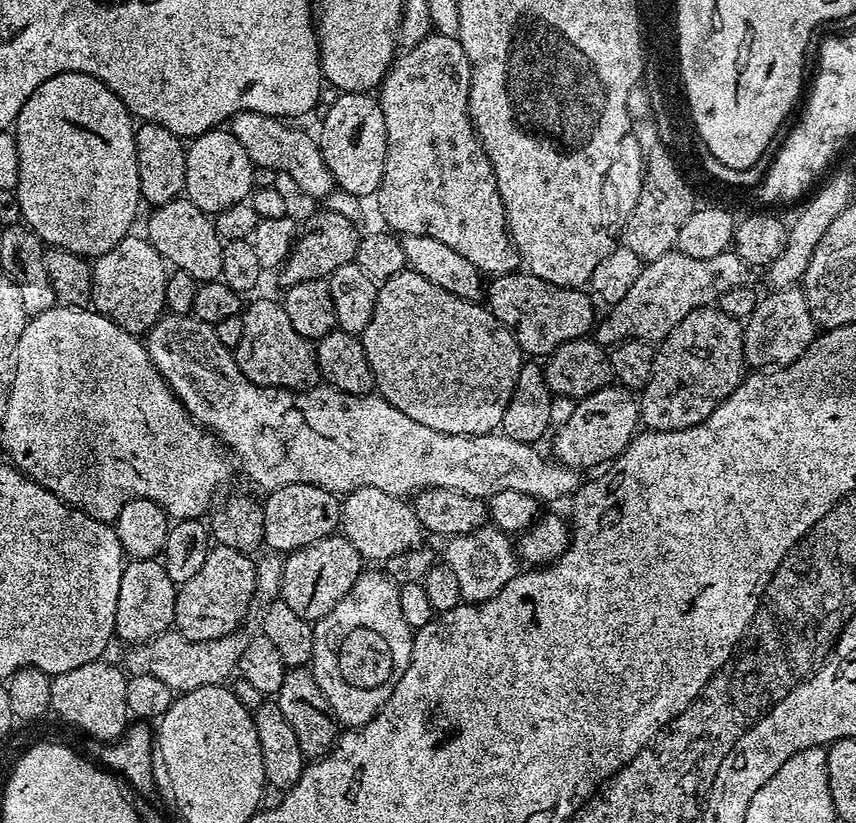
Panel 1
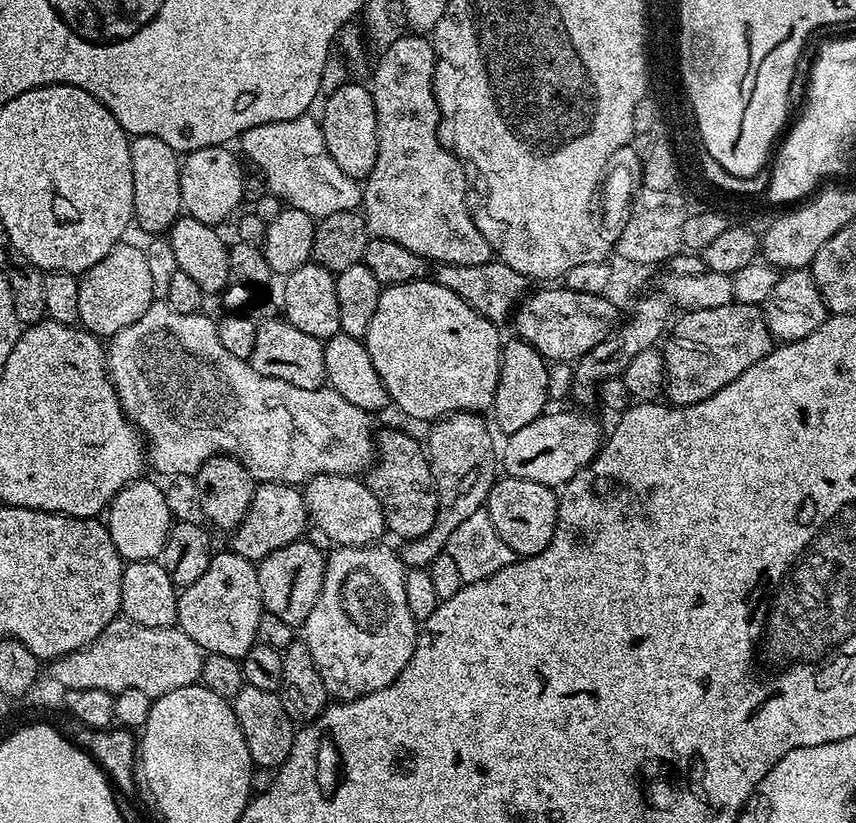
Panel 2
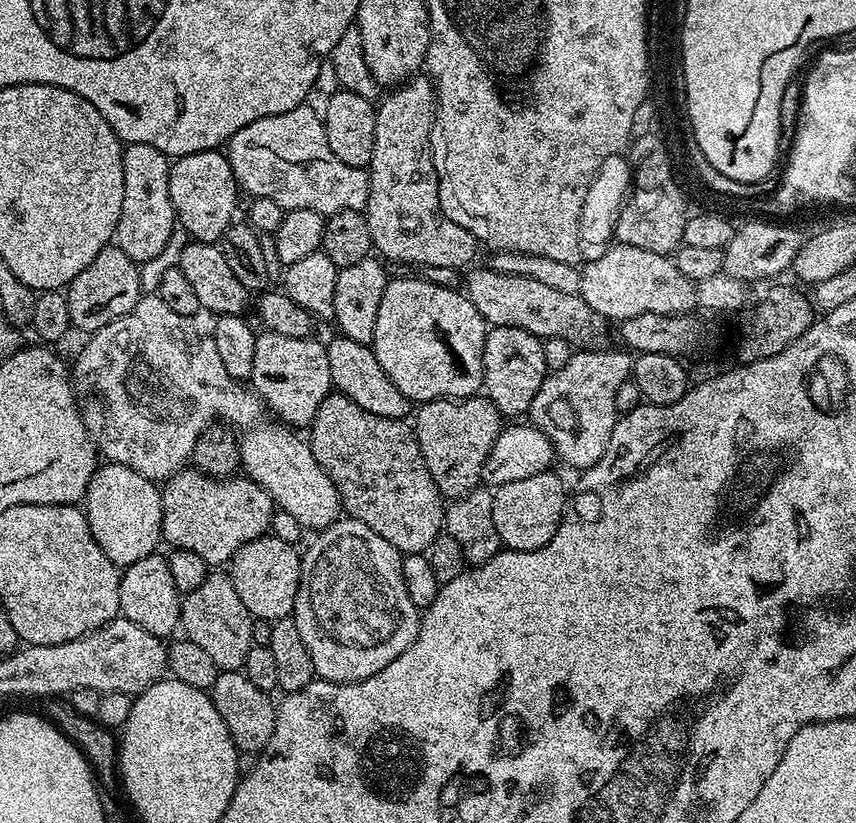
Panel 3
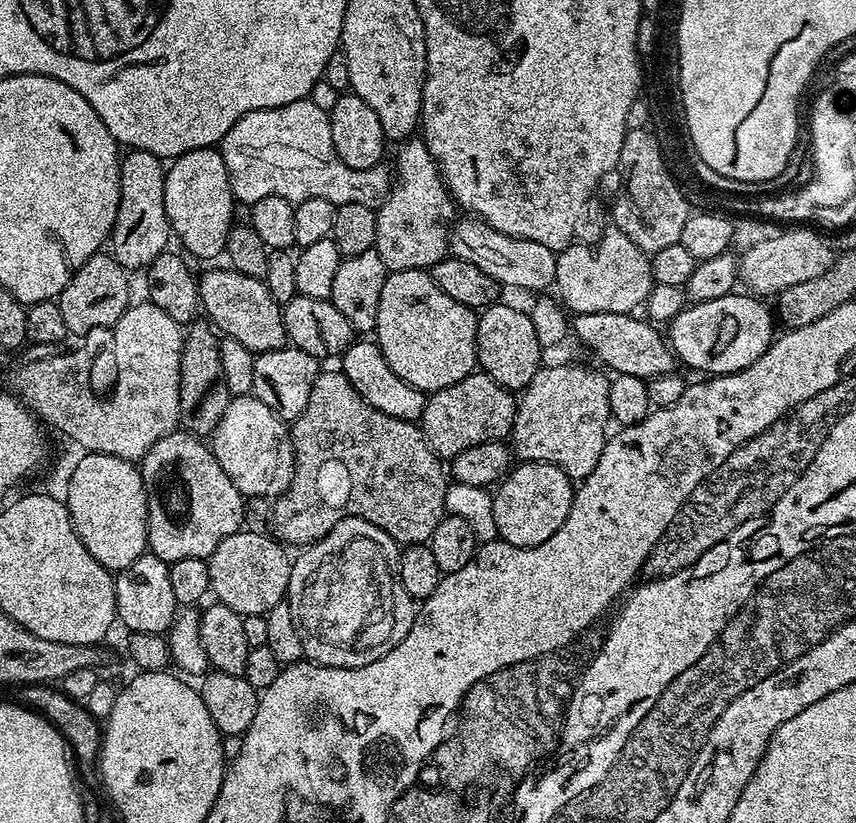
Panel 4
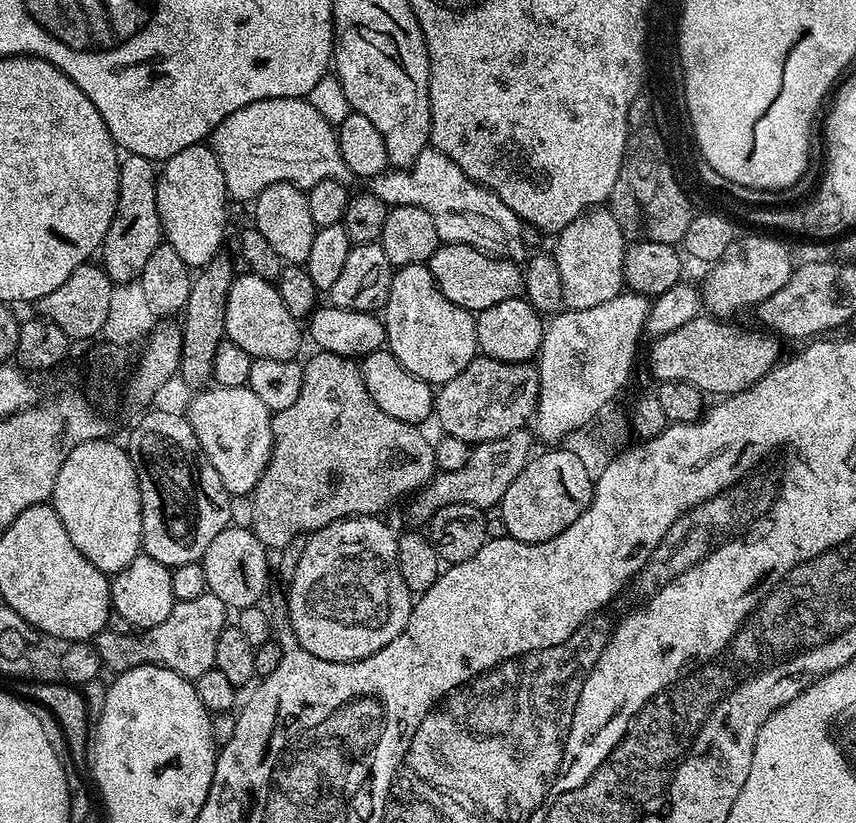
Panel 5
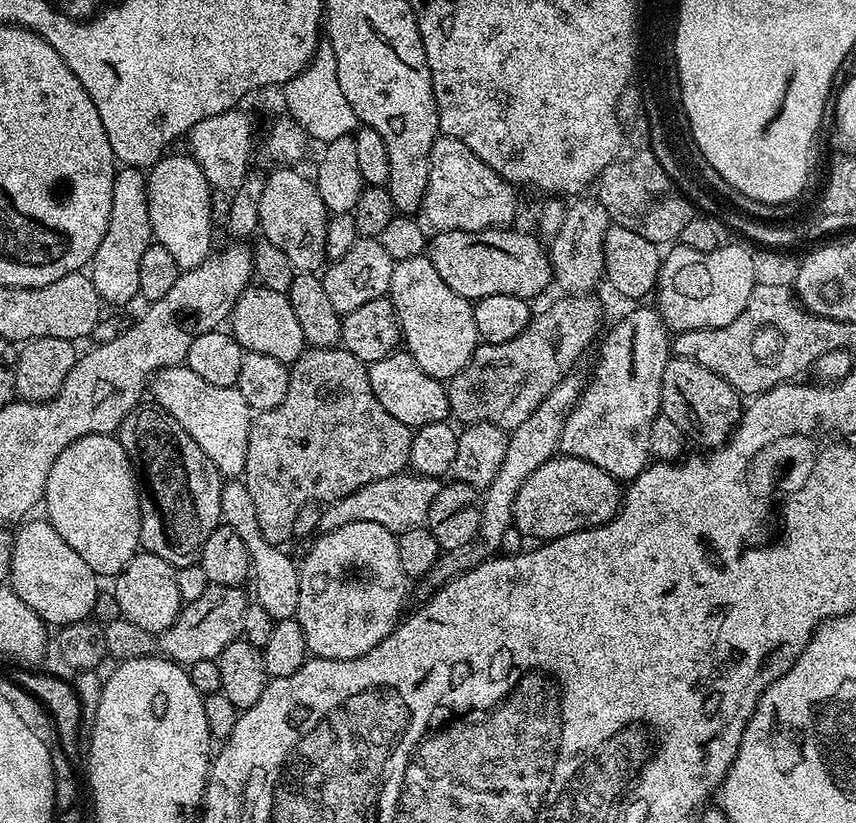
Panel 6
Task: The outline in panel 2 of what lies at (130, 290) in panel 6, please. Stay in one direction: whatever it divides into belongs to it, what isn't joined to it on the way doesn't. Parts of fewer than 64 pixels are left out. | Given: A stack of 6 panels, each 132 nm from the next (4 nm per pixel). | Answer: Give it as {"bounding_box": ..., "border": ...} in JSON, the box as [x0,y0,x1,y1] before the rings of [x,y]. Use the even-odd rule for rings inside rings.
{"bounding_box":[130,136,182,234],"border":[[[133,136],[130,140],[130,166],[134,170],[135,223],[150,234],[164,234],[182,215],[182,190],[180,189],[181,157],[166,146],[162,138]]]}

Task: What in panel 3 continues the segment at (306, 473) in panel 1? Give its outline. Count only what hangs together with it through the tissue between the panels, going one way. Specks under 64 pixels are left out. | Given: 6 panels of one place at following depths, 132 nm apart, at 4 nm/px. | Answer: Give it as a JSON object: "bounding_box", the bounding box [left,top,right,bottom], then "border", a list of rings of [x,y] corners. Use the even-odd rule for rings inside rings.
{"bounding_box":[70,294,266,482],"border":[[[158,294],[141,295],[130,314],[91,333],[94,342],[83,341],[76,365],[70,368],[80,416],[99,455],[105,461],[130,466],[130,470],[153,482],[167,481],[185,467],[191,461],[194,442],[211,424],[223,422],[247,430],[266,412],[261,398],[247,383],[230,378],[211,335],[203,336],[192,323],[189,317],[174,314]]]}

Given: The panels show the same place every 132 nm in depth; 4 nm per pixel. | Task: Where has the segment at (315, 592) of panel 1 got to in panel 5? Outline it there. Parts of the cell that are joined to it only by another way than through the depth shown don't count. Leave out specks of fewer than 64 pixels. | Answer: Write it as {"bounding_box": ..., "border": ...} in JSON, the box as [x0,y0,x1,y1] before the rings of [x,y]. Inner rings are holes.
{"bounding_box":[203,526,270,610],"border":[[[229,526],[206,546],[206,554],[203,558],[204,569],[206,570],[206,582],[208,591],[213,592],[230,610],[249,608],[263,601],[269,591],[268,568],[270,572],[269,549],[265,548],[259,538],[251,530],[251,527],[236,528]]]}

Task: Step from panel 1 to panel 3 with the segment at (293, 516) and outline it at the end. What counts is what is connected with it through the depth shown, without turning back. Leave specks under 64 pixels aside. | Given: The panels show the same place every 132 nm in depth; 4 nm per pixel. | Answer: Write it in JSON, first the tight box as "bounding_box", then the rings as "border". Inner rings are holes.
{"bounding_box":[160,466,274,566],"border":[[[185,466],[179,472],[169,476],[160,493],[162,502],[162,536],[172,543],[173,549],[194,550],[198,558],[205,560],[209,566],[224,566],[231,561],[232,555],[246,542],[254,542],[259,536],[265,535],[272,524],[274,505],[270,494],[262,490],[254,481],[243,474],[231,478],[217,478],[199,472],[197,468]]]}

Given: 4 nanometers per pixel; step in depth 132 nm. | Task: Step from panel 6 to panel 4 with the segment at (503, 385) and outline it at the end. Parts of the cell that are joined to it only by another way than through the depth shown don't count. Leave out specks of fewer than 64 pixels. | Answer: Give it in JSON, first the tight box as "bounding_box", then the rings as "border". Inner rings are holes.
{"bounding_box":[418,370,517,458],"border":[[[477,370],[462,378],[462,382],[454,382],[454,386],[431,393],[418,423],[437,456],[451,458],[482,442],[503,441],[511,433],[517,403],[517,397],[509,389]]]}

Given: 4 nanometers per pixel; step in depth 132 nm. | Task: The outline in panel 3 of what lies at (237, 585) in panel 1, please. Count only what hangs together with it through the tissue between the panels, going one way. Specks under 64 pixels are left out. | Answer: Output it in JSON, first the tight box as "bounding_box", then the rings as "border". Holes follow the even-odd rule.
{"bounding_box":[180,570,254,672],"border":[[[216,570],[208,575],[198,590],[187,593],[180,605],[180,628],[183,635],[200,646],[216,663],[220,672],[234,672],[243,669],[246,654],[252,649],[252,622],[254,617],[242,606],[238,590],[234,590],[231,575]]]}

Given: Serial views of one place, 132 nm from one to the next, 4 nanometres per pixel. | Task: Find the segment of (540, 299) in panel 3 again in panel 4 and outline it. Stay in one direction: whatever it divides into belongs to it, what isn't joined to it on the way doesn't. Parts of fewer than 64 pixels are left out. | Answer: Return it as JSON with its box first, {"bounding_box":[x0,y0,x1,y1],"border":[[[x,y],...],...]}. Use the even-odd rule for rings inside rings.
{"bounding_box":[570,314,678,380],"border":[[[579,314],[571,321],[570,328],[602,363],[605,369],[613,368],[616,374],[634,374],[643,380],[652,380],[656,376],[671,376],[677,371],[678,361],[668,343],[665,333],[660,332],[655,323],[647,319],[635,320],[635,315],[622,314]]]}

